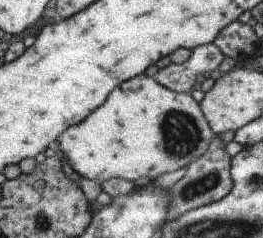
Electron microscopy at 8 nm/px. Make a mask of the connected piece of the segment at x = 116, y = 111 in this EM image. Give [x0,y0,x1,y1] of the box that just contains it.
[54,74,212,184]

